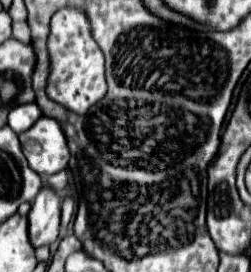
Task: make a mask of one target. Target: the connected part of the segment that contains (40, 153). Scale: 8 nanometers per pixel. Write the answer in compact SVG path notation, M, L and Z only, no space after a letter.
M42 116L30 130L22 132L20 144L30 168L40 176L50 176L64 170L70 160L62 126L48 116Z

